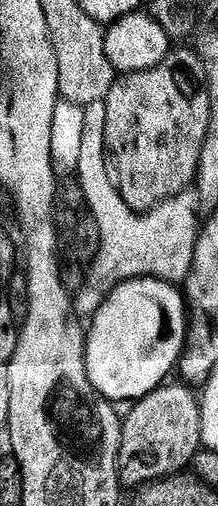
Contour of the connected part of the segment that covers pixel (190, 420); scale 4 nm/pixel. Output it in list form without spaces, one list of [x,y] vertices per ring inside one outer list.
[[[167,383],[134,402],[133,423],[122,426],[120,451],[113,469],[122,488],[138,489],[152,481],[176,476],[194,460],[202,448],[202,415],[196,392],[186,384]]]

